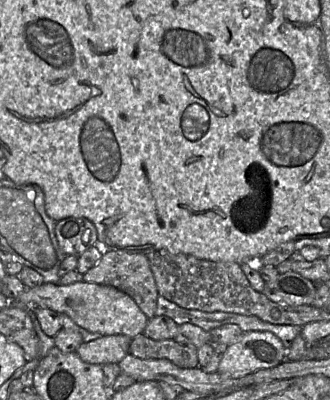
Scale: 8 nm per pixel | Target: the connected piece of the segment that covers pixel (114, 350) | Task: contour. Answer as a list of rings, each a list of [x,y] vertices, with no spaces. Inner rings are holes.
[[[105,335],[83,342],[75,352],[87,363],[119,363],[129,353],[131,341],[132,338],[126,335]]]

